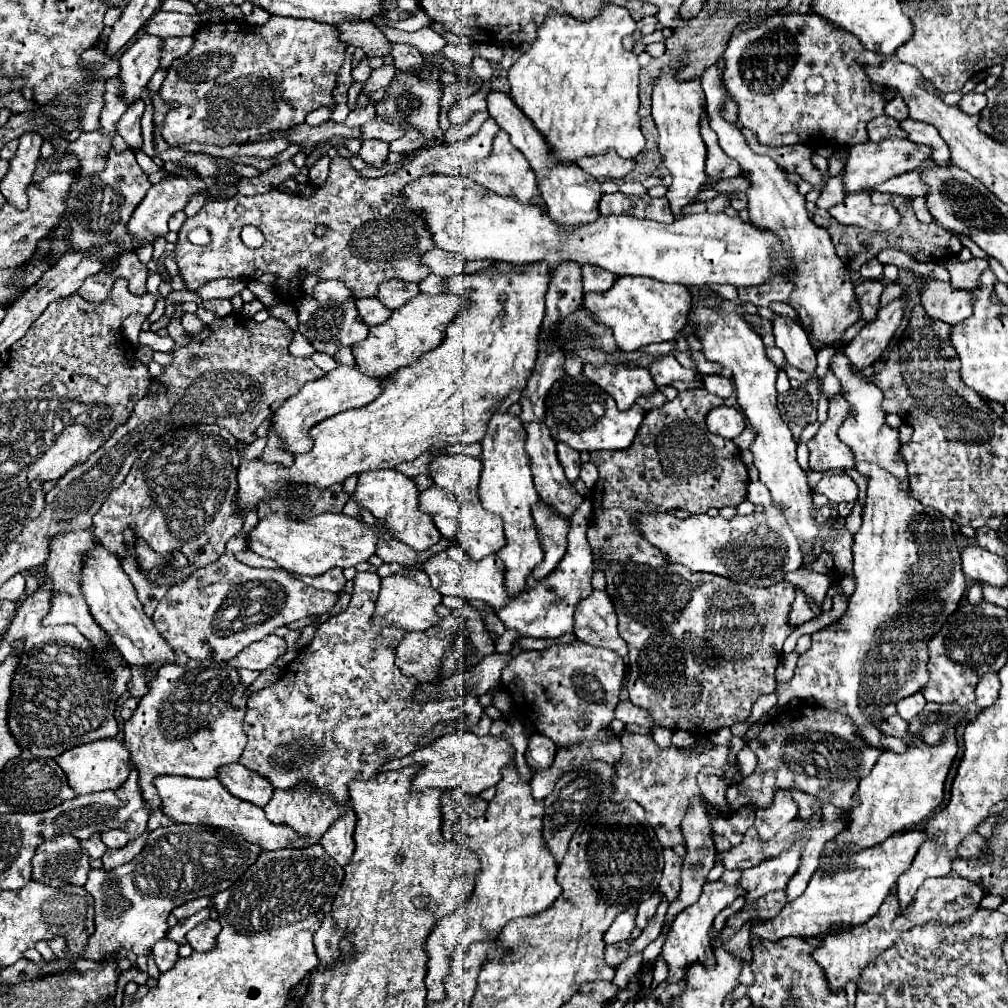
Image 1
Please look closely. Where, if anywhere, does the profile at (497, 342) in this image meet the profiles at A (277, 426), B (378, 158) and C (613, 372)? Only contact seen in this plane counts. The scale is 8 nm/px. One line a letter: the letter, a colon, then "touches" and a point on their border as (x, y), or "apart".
A: touches (336, 414)
B: apart
C: apart

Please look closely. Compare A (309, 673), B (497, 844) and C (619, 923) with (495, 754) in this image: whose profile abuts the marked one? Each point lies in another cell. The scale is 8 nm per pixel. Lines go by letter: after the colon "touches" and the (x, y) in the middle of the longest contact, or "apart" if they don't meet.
A: touches (397, 758)
B: touches (501, 772)
C: apart

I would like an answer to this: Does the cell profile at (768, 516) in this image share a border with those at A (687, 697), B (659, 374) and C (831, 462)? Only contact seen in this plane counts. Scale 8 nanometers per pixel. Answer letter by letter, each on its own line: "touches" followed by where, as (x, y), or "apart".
A: touches (724, 576)
B: apart
C: apart

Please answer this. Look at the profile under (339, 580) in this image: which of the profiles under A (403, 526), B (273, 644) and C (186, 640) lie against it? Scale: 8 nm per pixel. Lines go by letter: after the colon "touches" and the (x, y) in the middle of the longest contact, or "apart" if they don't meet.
A: apart
B: apart
C: touches (315, 587)

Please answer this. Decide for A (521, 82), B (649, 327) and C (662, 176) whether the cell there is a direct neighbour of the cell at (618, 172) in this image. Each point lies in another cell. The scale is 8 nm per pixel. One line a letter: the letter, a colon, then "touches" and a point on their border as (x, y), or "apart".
A: touches (604, 154)
B: apart
C: touches (631, 170)

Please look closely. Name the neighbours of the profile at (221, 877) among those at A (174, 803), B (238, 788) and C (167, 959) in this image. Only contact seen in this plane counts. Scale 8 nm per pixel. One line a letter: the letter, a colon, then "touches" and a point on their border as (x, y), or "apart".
A: touches (201, 824)
B: apart
C: touches (156, 942)

